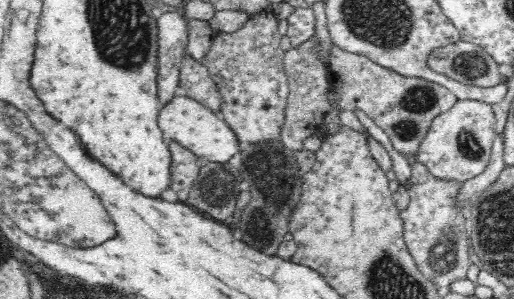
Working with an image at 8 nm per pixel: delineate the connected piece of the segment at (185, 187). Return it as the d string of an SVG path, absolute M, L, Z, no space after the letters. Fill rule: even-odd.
M168 140L167 145L173 159L170 187L177 194L179 202L185 202L191 192L192 184L204 164L204 159L195 156L178 142Z

